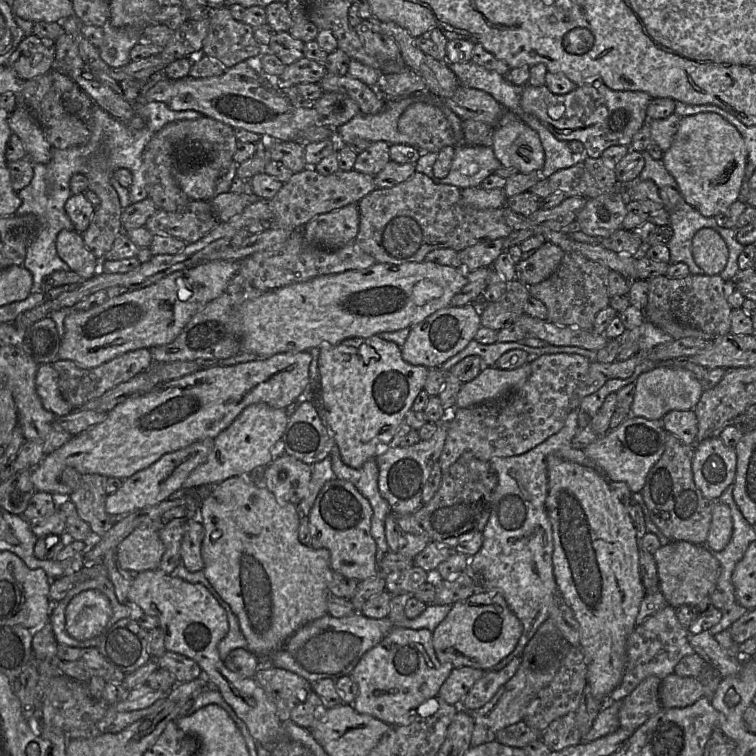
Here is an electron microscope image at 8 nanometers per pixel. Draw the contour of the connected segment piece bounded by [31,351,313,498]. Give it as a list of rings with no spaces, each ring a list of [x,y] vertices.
[[[308,351],[286,352],[232,366],[212,365],[162,383],[147,394],[128,399],[109,411],[102,422],[73,436],[60,448],[46,454],[40,464],[32,469],[31,480],[36,491],[49,492],[57,498],[68,498],[73,490],[61,481],[61,474],[67,467],[74,468],[81,474],[100,474],[124,480],[146,469],[164,454],[180,450],[205,438],[215,439],[251,404],[264,403],[278,409],[297,405],[310,389],[309,367],[312,358]]]

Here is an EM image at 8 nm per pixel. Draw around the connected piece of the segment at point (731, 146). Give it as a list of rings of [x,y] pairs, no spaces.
[[[701,112],[684,116],[673,137],[671,146],[664,152],[662,161],[674,177],[684,200],[706,217],[724,212],[741,196],[741,186],[747,165],[747,148],[743,136],[729,121],[714,112]]]

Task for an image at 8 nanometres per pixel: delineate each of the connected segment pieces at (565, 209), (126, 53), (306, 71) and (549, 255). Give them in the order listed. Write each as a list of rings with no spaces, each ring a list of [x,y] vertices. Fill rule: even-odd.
[[[568,197],[551,209],[540,208],[528,218],[538,225],[560,231],[576,220],[579,211],[585,206],[586,202],[587,198],[585,197]]]
[[[107,22],[103,27],[105,40],[101,47],[99,48],[100,57],[103,61],[113,69],[123,69],[130,61],[130,51],[131,49],[142,41],[142,30],[144,28],[133,28],[133,27],[123,27],[116,28]],[[110,49],[115,49],[116,54],[109,54]]]
[[[306,57],[287,65],[284,72],[275,79],[275,83],[283,87],[297,86],[300,83],[318,83],[327,74],[325,65]]]
[[[545,242],[534,255],[515,265],[515,277],[526,286],[548,279],[558,268],[565,252],[551,242]]]

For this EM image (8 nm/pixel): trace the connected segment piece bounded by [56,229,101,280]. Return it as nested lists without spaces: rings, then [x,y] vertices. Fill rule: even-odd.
[[[61,230],[56,246],[60,258],[84,280],[91,279],[98,273],[101,260],[86,247],[81,233],[76,230]]]

